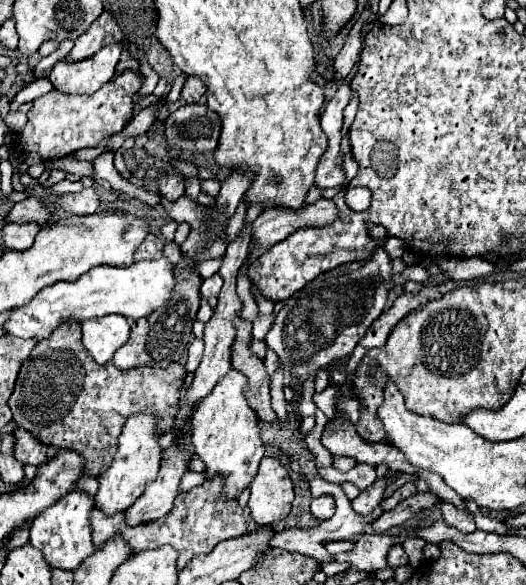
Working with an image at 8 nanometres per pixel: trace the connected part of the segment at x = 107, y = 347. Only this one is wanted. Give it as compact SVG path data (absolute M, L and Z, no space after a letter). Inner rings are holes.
M105 315L81 323L81 343L99 365L113 359L113 353L129 339L129 333L129 321L119 315Z

